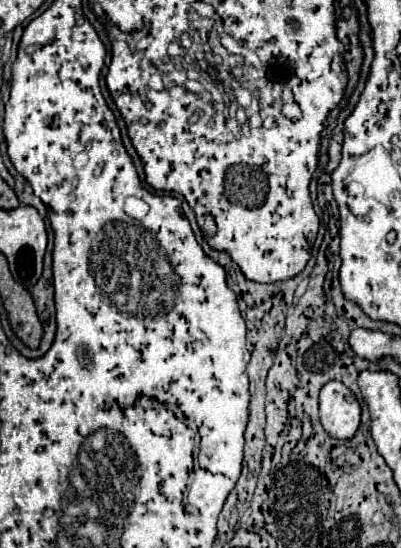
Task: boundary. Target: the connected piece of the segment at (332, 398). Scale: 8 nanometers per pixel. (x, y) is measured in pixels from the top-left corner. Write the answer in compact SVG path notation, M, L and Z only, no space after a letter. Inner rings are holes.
M329 381L321 389L319 405L321 425L331 437L347 441L355 435L361 423L361 407L355 395L341 381Z

